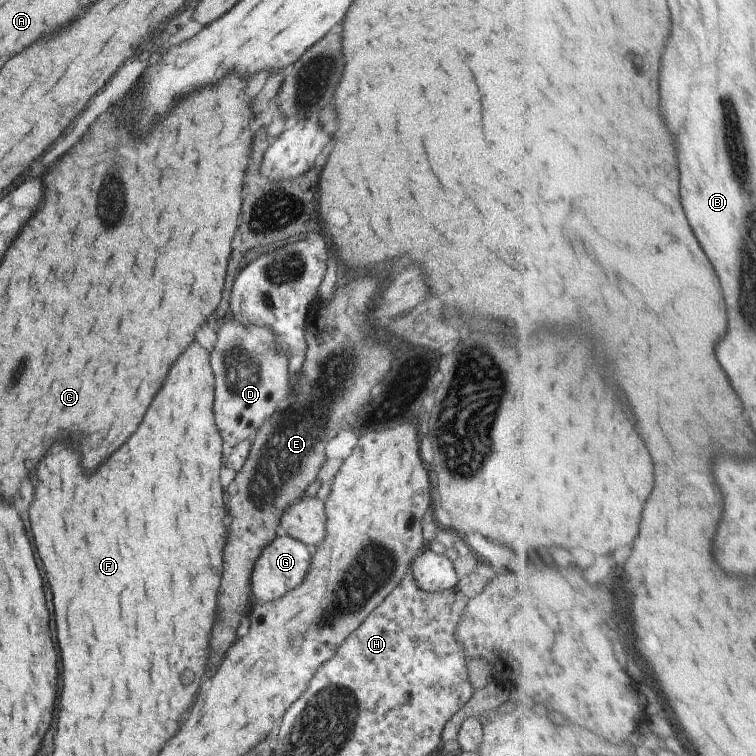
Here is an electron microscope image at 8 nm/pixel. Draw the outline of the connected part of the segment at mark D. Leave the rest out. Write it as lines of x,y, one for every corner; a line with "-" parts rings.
228,315
214,327
215,342
208,350
214,376
212,413
224,450
250,439
275,414
279,402
292,390
288,356
276,349
275,333
263,325
242,325

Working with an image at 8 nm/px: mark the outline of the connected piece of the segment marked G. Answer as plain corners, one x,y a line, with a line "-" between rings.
282,533
277,534
262,548
249,574
249,584
251,584
251,592
255,596
255,601
271,602
283,596
285,591
302,581
309,563
310,554
302,542

